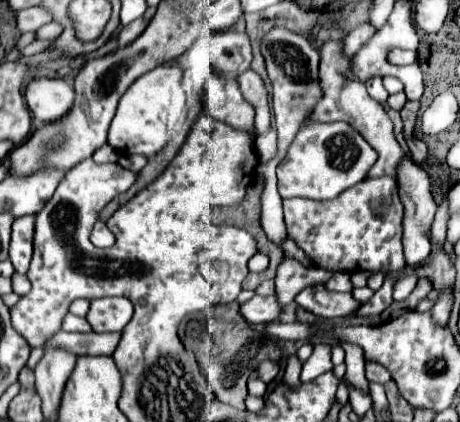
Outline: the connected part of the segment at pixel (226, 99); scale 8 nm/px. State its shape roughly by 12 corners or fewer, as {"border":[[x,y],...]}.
{"border":[[213,72],[203,112],[253,133],[255,109],[237,80]]}

